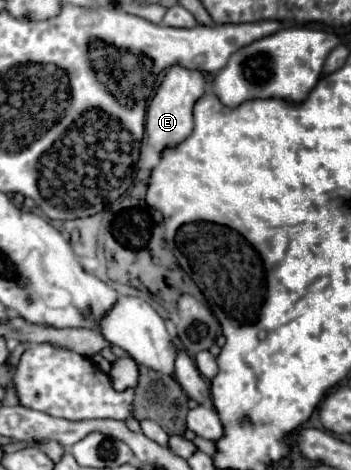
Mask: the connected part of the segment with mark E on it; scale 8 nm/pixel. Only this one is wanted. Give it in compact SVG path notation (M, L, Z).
M171 65L165 71L161 85L149 101L145 115L145 133L149 145L161 153L165 147L181 143L193 131L193 105L205 93L205 77L201 71L187 69L181 65Z

